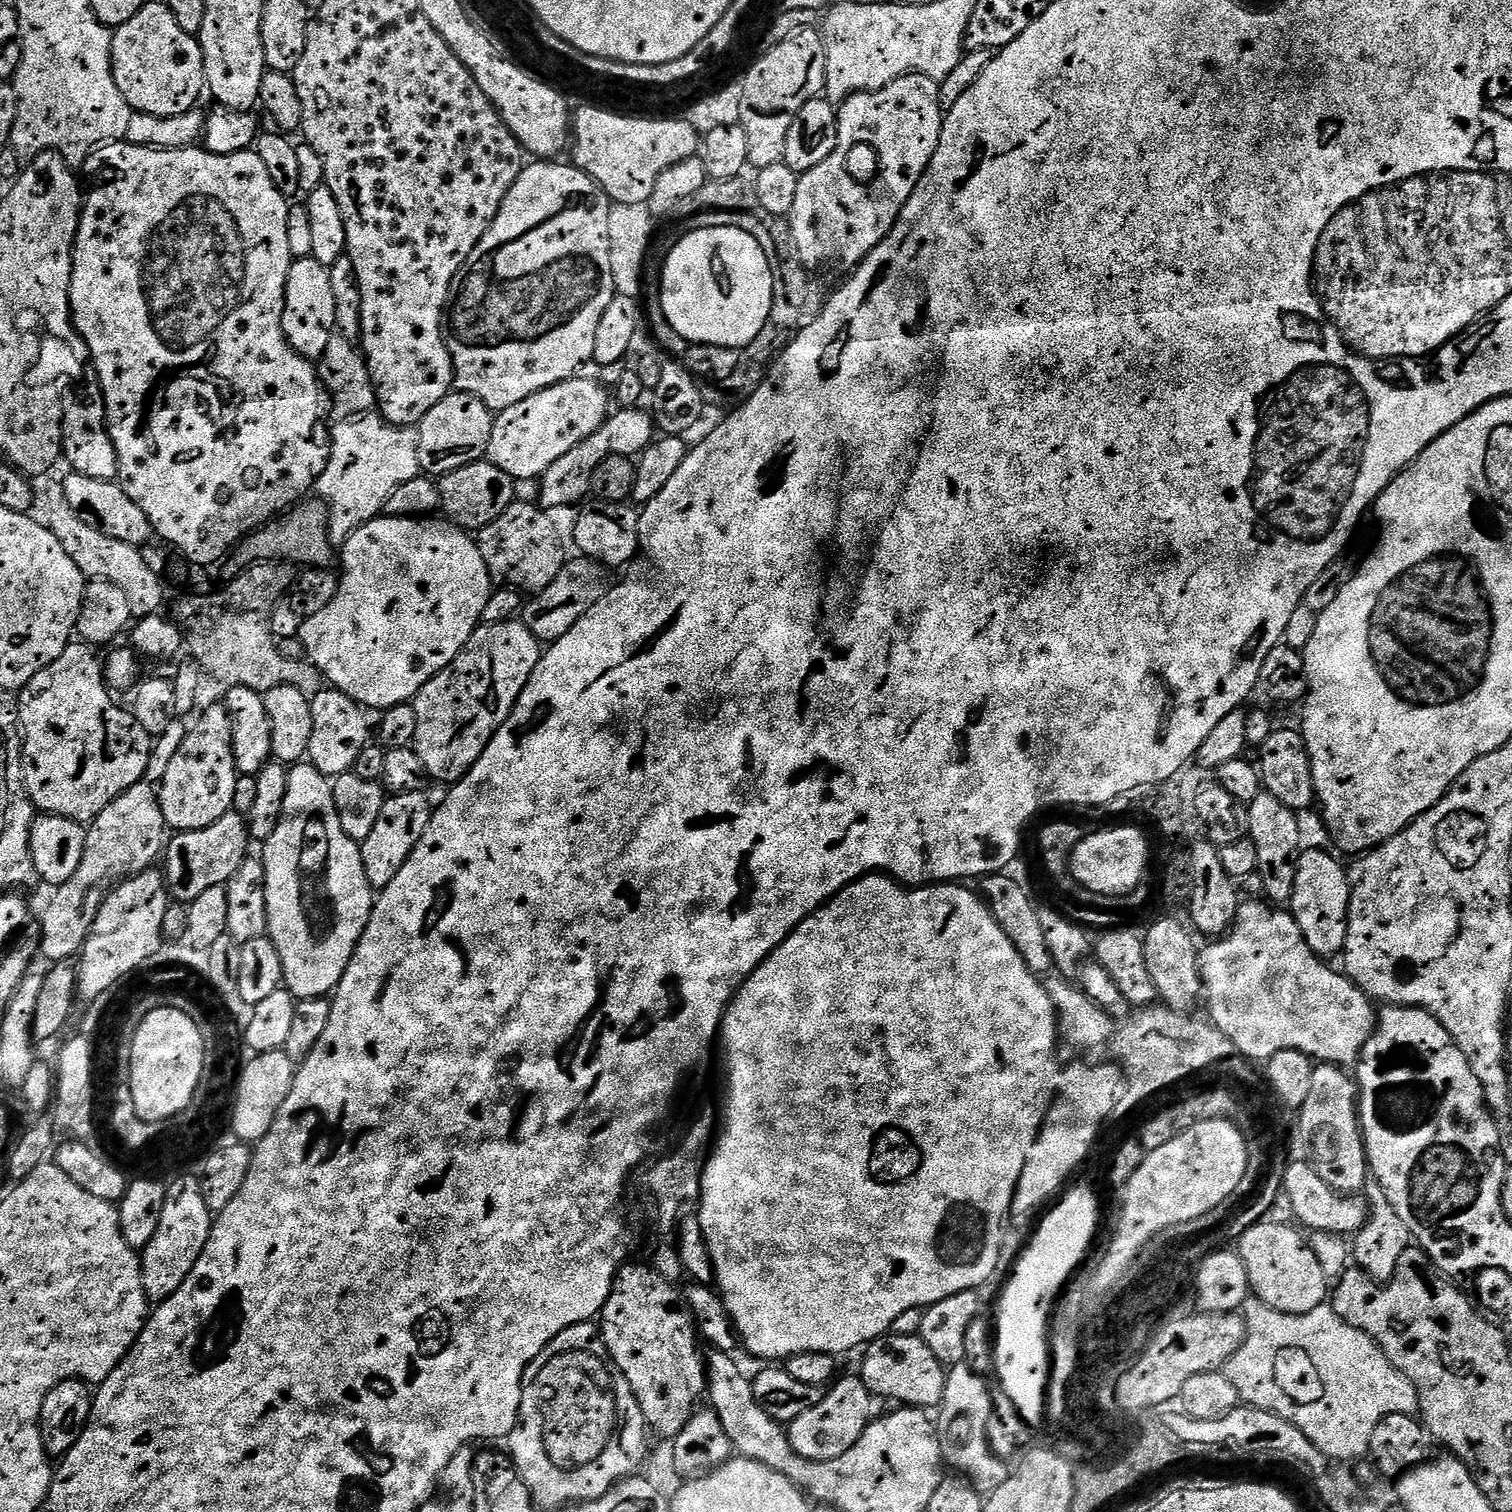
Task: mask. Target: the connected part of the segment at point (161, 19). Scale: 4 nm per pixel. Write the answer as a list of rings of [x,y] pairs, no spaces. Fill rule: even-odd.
[[[146,2],[130,22],[113,31],[112,73],[122,98],[126,98],[133,113],[142,115],[186,114],[200,104],[200,95],[206,92],[200,41],[178,26],[164,2]]]

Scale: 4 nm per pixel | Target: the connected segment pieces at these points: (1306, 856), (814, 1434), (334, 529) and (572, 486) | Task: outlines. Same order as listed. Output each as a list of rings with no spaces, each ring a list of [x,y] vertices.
[[[1305,847],[1296,862],[1294,874],[1294,894],[1290,901],[1290,911],[1306,938],[1306,946],[1315,956],[1329,958],[1339,957],[1346,946],[1348,929],[1348,907],[1350,890],[1345,865],[1340,865],[1328,852],[1320,848]]]
[[[852,1374],[845,1380],[837,1379],[825,1391],[818,1406],[806,1410],[806,1414],[800,1414],[787,1425],[788,1441],[792,1443],[792,1449],[807,1460],[833,1460],[846,1454],[846,1450],[850,1450],[850,1446],[854,1446],[854,1442],[858,1442],[868,1429],[868,1411],[871,1410],[872,1403],[872,1391],[864,1385],[859,1375]]]
[[[365,414],[351,420],[341,420],[333,425],[326,470],[322,470],[322,474],[316,479],[314,492],[319,499],[328,503],[330,538],[333,545],[340,546],[350,538],[350,534],[354,534],[354,530],[381,515],[386,506],[386,498],[390,498],[390,494],[394,494],[398,486],[410,482],[410,478],[421,475],[421,470],[418,431],[415,427],[397,428],[379,414]]]
[[[624,406],[621,409],[621,412],[613,411],[597,432],[590,434],[590,438],[578,442],[578,446],[574,446],[570,454],[562,454],[562,458],[558,458],[558,462],[554,462],[554,466],[550,466],[550,470],[546,470],[543,476],[539,477],[538,500],[545,509],[568,508],[571,504],[578,503],[584,495],[587,497],[591,493],[594,470],[598,470],[598,466],[606,462],[606,458],[611,456],[632,458],[652,443],[653,417],[647,411],[644,413],[640,406]]]

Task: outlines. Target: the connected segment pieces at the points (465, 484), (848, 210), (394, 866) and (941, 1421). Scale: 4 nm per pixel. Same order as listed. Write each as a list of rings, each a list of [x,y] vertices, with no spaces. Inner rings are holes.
[[[487,459],[477,460],[475,464],[467,464],[458,470],[448,472],[439,477],[438,483],[443,515],[453,525],[464,530],[479,530],[486,527],[517,499],[517,481],[513,480],[510,474],[506,474],[506,470],[498,470],[498,466],[488,463]]]
[[[909,74],[900,76],[884,88],[873,92],[855,92],[839,105],[838,142],[835,150],[826,158],[826,162],[818,162],[814,170],[799,173],[798,194],[794,198],[794,210],[787,220],[792,227],[796,256],[799,263],[809,270],[817,270],[831,260],[840,264],[859,266],[865,258],[875,250],[890,234],[894,222],[902,214],[910,194],[914,194],[914,186],[922,178],[926,166],[930,166],[930,158],[934,158],[934,150],[938,150],[938,138],[944,129],[945,109],[940,106],[940,86],[928,76]],[[856,144],[869,144],[880,155],[880,172],[870,184],[860,184],[846,170],[846,154]]]
[[[402,792],[389,795],[385,799],[382,814],[378,814],[378,823],[374,830],[370,830],[370,838],[366,838],[360,844],[366,876],[373,889],[383,890],[392,881],[394,874],[402,870],[414,846],[418,846],[434,811],[434,804],[426,797],[424,792]]]
[[[966,1362],[956,1364],[947,1373],[947,1384],[936,1414],[937,1436],[945,1463],[962,1471],[959,1473],[967,1477],[979,1494],[988,1496],[1008,1480],[1010,1468],[992,1451],[986,1435],[993,1411],[991,1389],[969,1366]]]

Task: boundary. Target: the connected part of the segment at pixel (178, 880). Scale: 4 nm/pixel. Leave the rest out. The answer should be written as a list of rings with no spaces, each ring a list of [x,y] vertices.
[[[235,810],[202,830],[182,832],[173,837],[173,840],[171,837],[167,841],[166,851],[162,856],[162,871],[173,901],[191,902],[198,898],[198,894],[210,890],[210,886],[227,885],[228,879],[249,855],[248,821]]]

